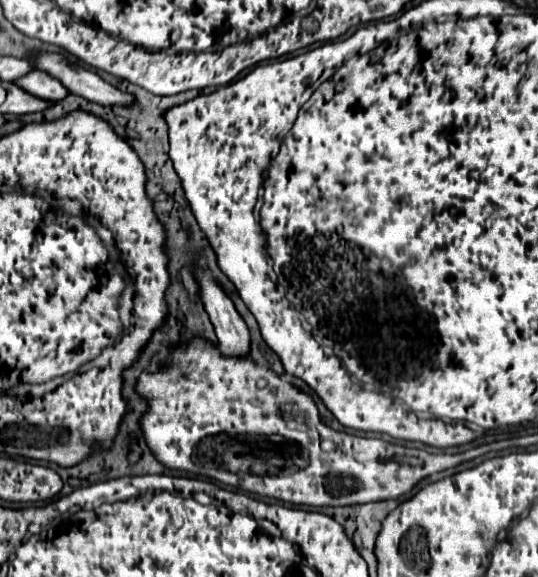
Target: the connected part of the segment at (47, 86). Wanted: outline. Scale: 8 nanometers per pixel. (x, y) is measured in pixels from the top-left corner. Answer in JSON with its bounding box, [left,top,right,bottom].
[16,71,70,101]

